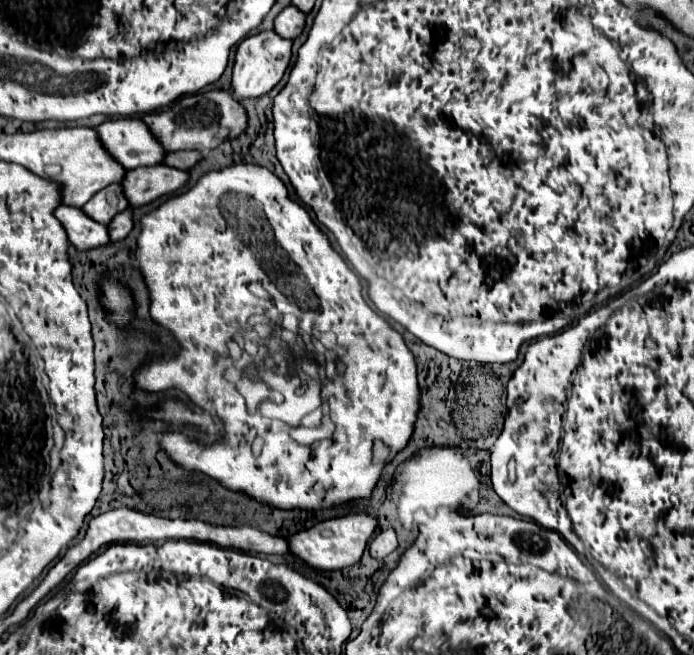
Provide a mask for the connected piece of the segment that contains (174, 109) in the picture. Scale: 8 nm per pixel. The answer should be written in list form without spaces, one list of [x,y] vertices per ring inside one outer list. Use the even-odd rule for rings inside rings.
[[[207,90],[207,92],[197,92],[193,96],[185,96],[183,100],[179,100],[177,104],[165,110],[145,114],[143,120],[169,152],[175,150],[209,152],[219,144],[223,144],[225,140],[237,138],[247,128],[249,116],[247,116],[247,108],[233,94],[233,90]],[[221,130],[229,130],[229,132],[221,136]]]

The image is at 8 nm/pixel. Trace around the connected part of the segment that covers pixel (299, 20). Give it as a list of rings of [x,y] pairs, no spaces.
[[[287,6],[277,18],[275,18],[275,32],[283,38],[295,40],[303,28],[305,28],[305,12],[301,12],[297,6]]]

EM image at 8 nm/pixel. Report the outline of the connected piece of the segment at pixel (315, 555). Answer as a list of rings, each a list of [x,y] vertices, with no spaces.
[[[365,512],[347,514],[341,518],[323,520],[309,530],[289,536],[287,540],[289,540],[291,552],[295,556],[299,556],[301,560],[305,560],[309,566],[321,568],[321,570],[341,570],[341,568],[353,566],[361,560],[361,556],[367,548],[367,542],[373,536],[377,524],[379,524],[379,518],[375,514],[365,514]]]

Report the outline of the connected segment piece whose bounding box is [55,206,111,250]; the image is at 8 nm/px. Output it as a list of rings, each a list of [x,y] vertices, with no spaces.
[[[59,206],[55,210],[55,216],[65,226],[67,236],[75,244],[77,250],[91,250],[91,248],[105,246],[111,242],[109,228],[105,224],[97,224],[95,220],[89,220],[89,216],[81,212],[81,208]]]

